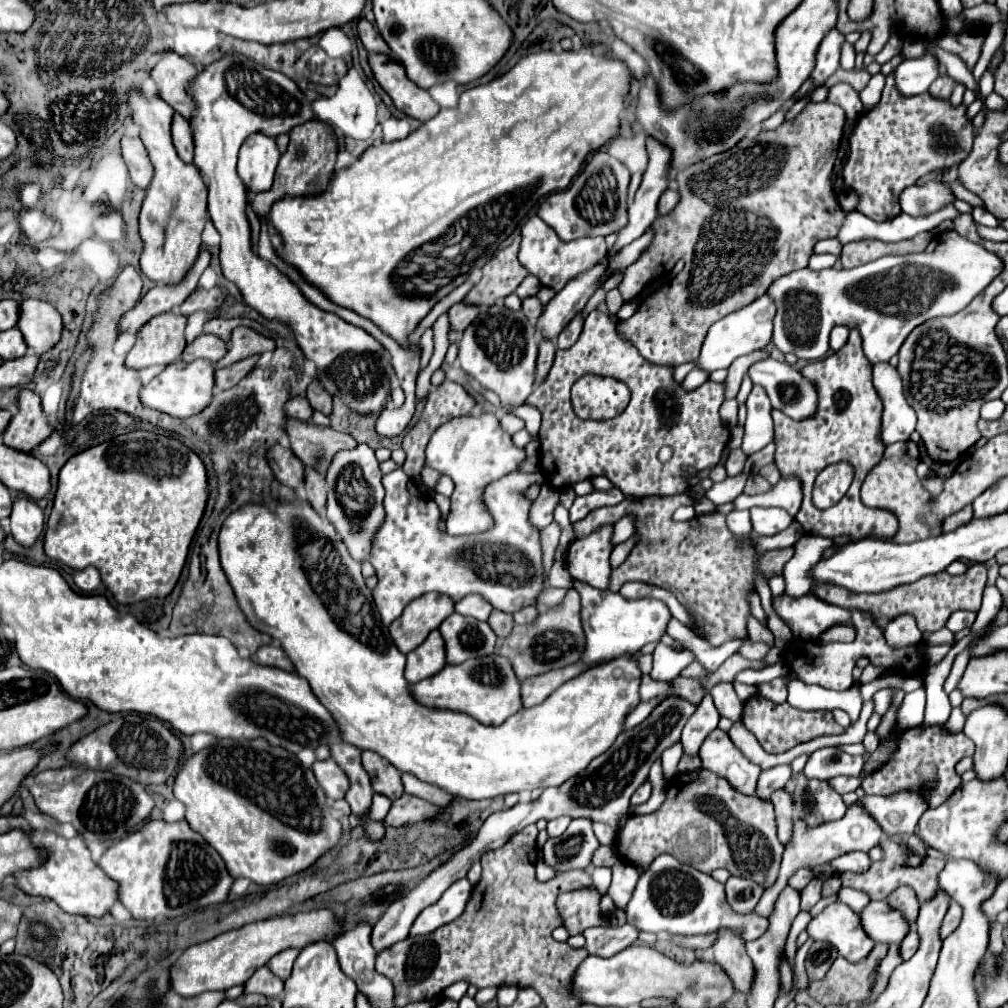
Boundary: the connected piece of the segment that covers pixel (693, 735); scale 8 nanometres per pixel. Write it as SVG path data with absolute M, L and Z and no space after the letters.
M707 692L705 698L701 700L697 712L693 714L693 718L689 718L687 726L683 728L683 734L681 734L681 746L683 746L683 752L689 754L689 756L695 756L697 750L701 748L701 742L705 740L705 736L715 730L719 724L719 712L713 704L713 698L711 694Z

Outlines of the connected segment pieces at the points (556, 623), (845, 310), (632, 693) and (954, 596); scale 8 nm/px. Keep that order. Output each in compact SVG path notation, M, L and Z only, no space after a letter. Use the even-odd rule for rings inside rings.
M567 590L565 600L559 606L539 612L531 624L515 626L515 632L499 648L499 654L507 656L515 670L515 676L519 680L525 680L529 676L537 676L579 662L583 646L585 646L585 636L579 618L579 594L577 590Z
M955 230L935 234L927 250L923 250L921 254L885 256L851 270L835 270L835 268L819 272L809 268L793 270L773 280L767 290L767 296L771 296L771 300L777 306L773 342L783 354L793 352L797 358L803 360L821 360L829 350L831 328L843 324L847 328L857 328L861 332L863 350L871 364L889 362L891 356L899 352L903 340L915 326L927 322L929 318L949 316L963 310L981 290L985 290L985 286L989 286L989 282L993 282L993 278L997 278L1001 270L1003 262L993 252L961 238Z
M295 498L295 500L277 500L275 510L271 510L269 504L259 502L259 504L241 506L239 510L231 512L225 518L225 522L221 524L221 530L219 530L219 558L221 558L221 568L225 570L225 576L227 576L231 588L235 592L235 598L239 602L239 610L243 612L247 622L255 630L265 632L273 640L281 642L281 648L285 650L285 654L293 662L295 672L309 680L311 690L317 694L317 698L323 702L323 706L327 710L331 710L331 714L335 716L337 724L341 726L343 740L353 744L353 746L357 746L357 748L361 748L361 750L377 752L379 756L389 760L397 770L411 772L423 782L437 784L439 788L445 788L453 796L461 796L461 798L467 798L467 800L483 800L483 798L495 798L499 794L505 796L505 794L511 794L511 792L535 790L535 788L545 788L545 786L559 786L561 782L569 780L573 774L579 774L581 768L585 768L593 758L603 754L615 742L615 738L623 730L625 716L629 714L629 710L633 710L639 704L641 670L639 670L637 660L631 654L613 658L613 660L609 660L609 662L605 662L601 666L593 666L593 668L581 672L579 676L575 676L575 678L567 680L563 686L559 686L545 702L541 702L539 706L533 706L533 708L521 708L519 714L513 714L501 726L485 726L485 724L477 722L475 718L471 718L467 714L461 714L461 712L433 710L433 708L425 708L425 706L417 704L411 698L409 682L403 676L403 672L405 672L405 656L393 644L393 638L389 636L389 630L383 626L383 622L381 622L381 618L379 618L379 614L375 610L371 590L365 586L365 580L361 576L361 564L351 558L351 554L347 552L347 546L343 544L343 540L337 538L337 532L335 532L333 524L327 518L323 518L307 500L299 500L299 498Z
M971 564L965 574L951 576L947 572L937 572L933 578L921 578L909 586L897 586L897 590L889 590L885 594L849 594L841 590L841 586L813 586L813 592L829 604L837 604L841 608L865 610L873 612L875 618L895 618L899 614L913 614L917 618L917 626L921 632L935 632L945 628L949 616L957 610L979 612L981 608L981 592L985 588L985 566Z

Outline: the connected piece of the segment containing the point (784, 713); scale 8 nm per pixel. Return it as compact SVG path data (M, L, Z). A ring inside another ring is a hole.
M759 694L751 696L745 704L743 704L743 724L747 730L751 730L755 734L755 738L759 740L759 744L763 746L763 750L771 752L771 754L779 754L779 752L787 752L789 748L793 748L799 742L807 742L813 740L817 736L827 736L827 734L843 734L845 730L833 720L829 710L815 710L815 712L805 712L805 710L797 710L789 704L773 704L767 698L761 698Z

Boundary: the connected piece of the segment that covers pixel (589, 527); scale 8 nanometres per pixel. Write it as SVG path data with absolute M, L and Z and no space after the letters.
M649 496L641 502L623 500L615 506L597 508L583 520L573 522L575 536L581 538L601 526L601 522L615 524L625 514L633 514L641 542L631 550L629 560L611 570L609 590L619 592L619 586L629 580L669 590L693 616L693 624L697 628L695 636L711 646L721 646L733 638L747 636L747 590L755 586L753 554L749 554L751 538L741 544L727 530L725 514L733 510L733 504L723 504L717 512L695 516L689 522L673 522L671 516L675 512L675 498L677 496Z

